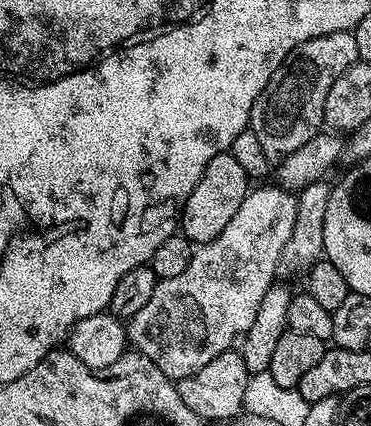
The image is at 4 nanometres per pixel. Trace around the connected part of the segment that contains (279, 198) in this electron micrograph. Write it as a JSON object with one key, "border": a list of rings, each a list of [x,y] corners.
{"border":[[[276,183],[262,189],[254,188],[248,193],[235,219],[223,227],[221,234],[211,243],[194,248],[187,271],[171,279],[158,280],[155,295],[151,295],[151,300],[135,316],[128,318],[127,337],[132,348],[151,359],[155,367],[175,383],[187,375],[195,375],[199,367],[207,367],[215,355],[230,352],[235,342],[244,338],[251,323],[255,323],[255,311],[259,311],[263,295],[267,295],[275,283],[281,252],[291,239],[291,231],[295,231],[297,202],[298,198],[290,190],[282,189]]]}

